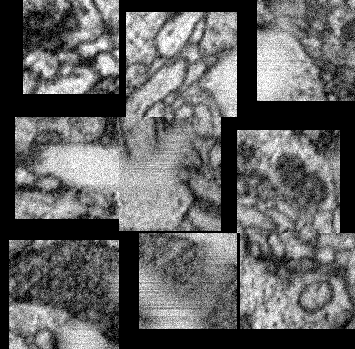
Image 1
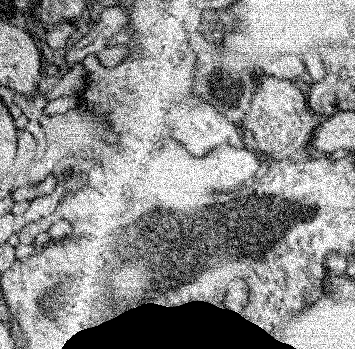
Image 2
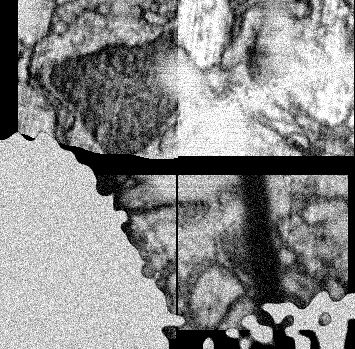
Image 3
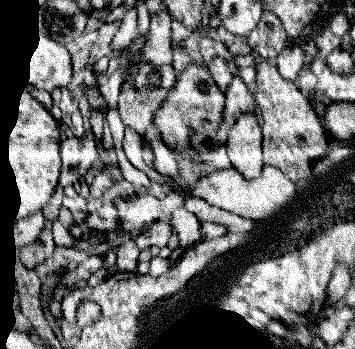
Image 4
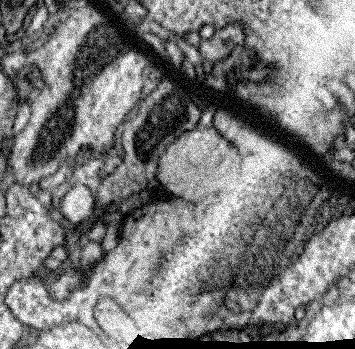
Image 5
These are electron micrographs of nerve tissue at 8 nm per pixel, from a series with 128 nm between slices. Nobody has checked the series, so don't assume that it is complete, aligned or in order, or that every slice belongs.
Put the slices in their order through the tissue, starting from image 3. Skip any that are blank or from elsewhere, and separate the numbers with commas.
3, 2, 4, 1, 5

